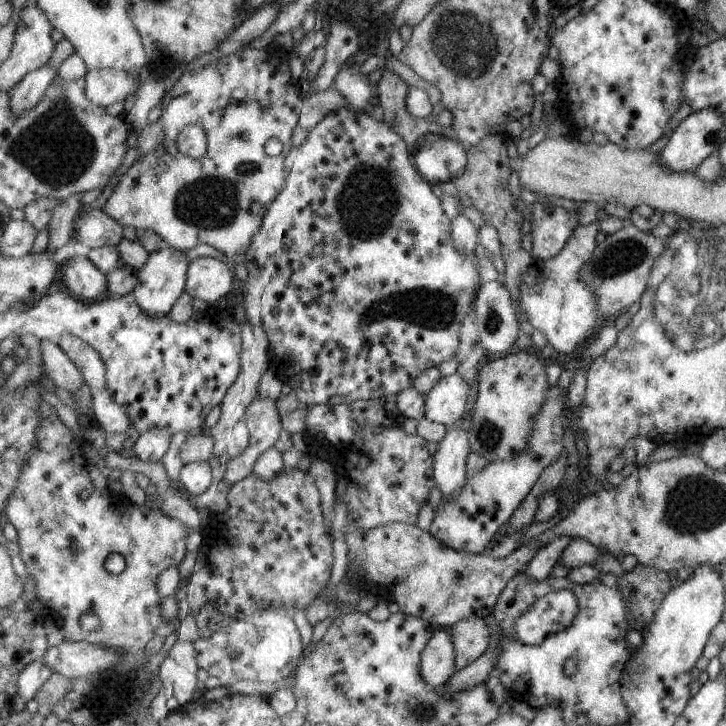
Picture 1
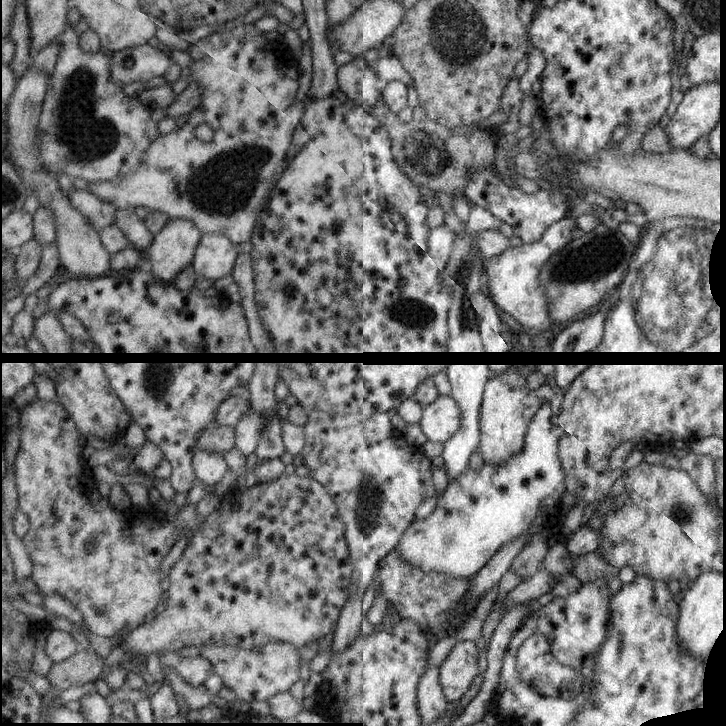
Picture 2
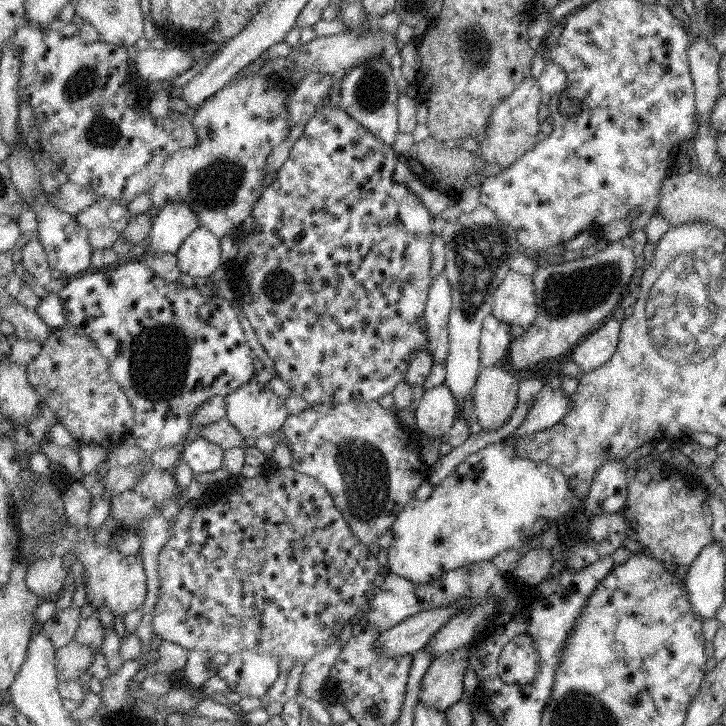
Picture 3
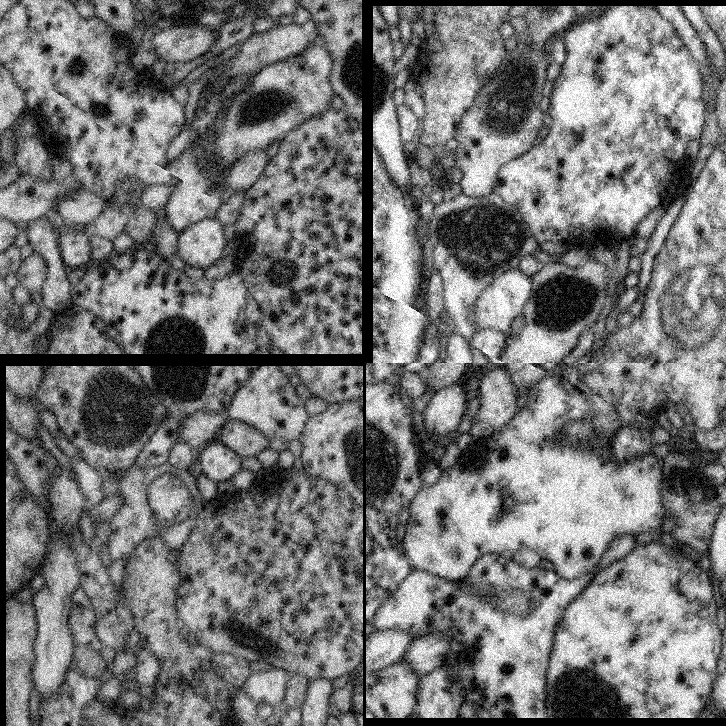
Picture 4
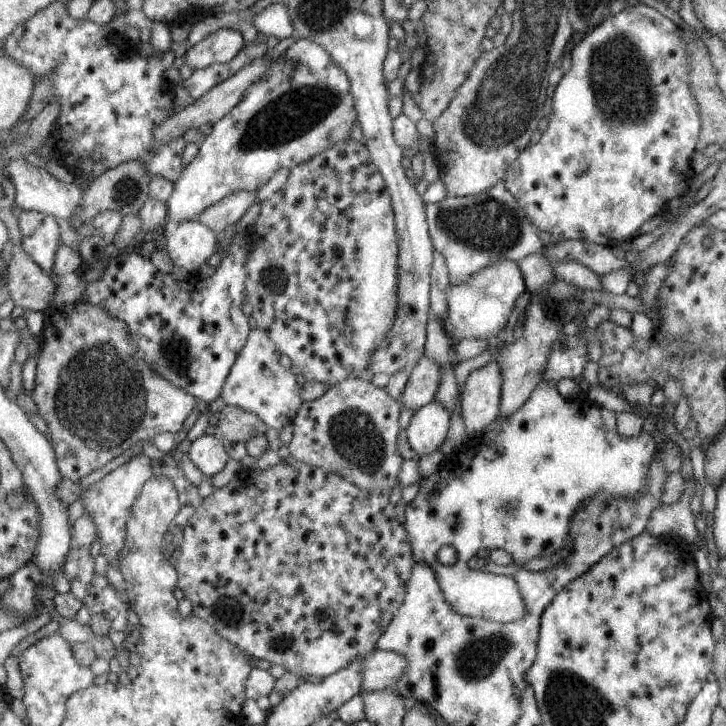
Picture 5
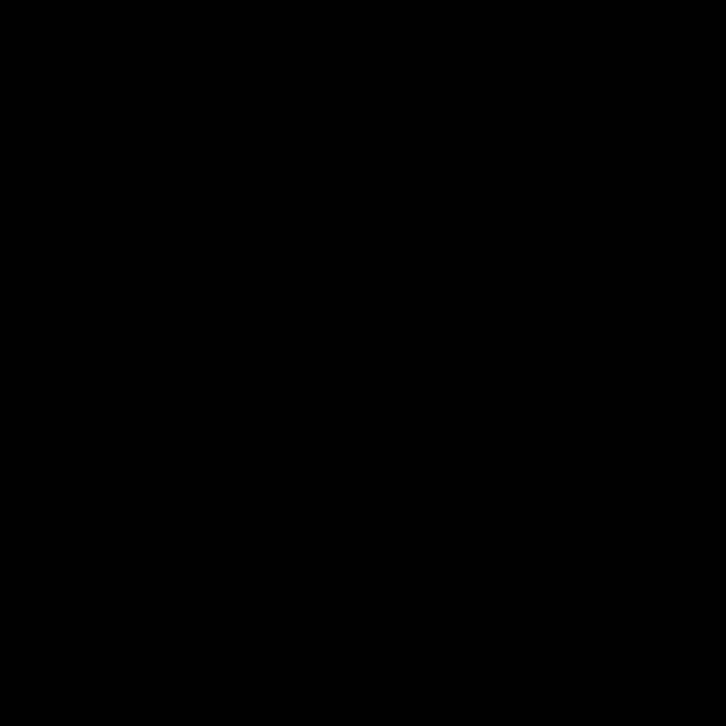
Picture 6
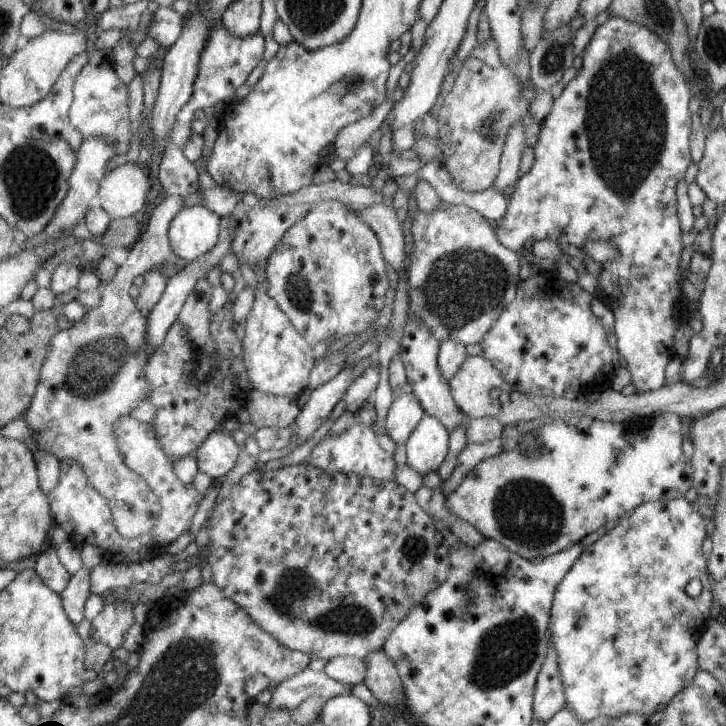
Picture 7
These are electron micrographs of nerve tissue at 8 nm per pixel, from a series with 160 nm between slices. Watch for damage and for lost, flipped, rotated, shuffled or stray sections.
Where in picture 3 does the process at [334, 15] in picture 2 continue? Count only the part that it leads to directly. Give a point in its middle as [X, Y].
[382, 0]

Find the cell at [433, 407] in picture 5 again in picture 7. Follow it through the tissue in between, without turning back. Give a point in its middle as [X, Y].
[427, 449]

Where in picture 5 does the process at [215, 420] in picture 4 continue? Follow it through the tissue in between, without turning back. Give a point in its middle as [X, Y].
[95, 390]

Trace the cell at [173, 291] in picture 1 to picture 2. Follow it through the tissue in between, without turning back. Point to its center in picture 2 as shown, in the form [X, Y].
[173, 252]

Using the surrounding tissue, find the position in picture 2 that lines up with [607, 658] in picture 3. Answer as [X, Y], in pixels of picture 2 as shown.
[610, 666]

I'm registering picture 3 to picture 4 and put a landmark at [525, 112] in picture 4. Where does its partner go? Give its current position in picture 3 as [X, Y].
[524, 111]

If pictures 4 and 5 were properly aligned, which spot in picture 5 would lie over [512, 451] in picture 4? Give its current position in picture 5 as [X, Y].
[501, 455]

